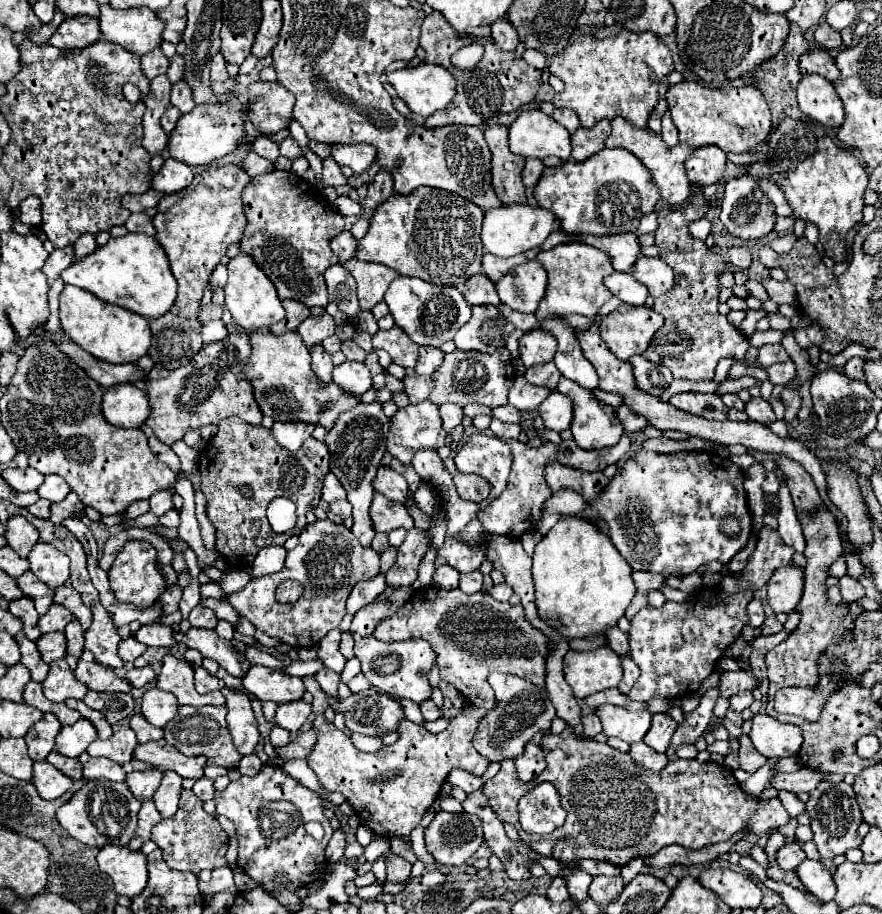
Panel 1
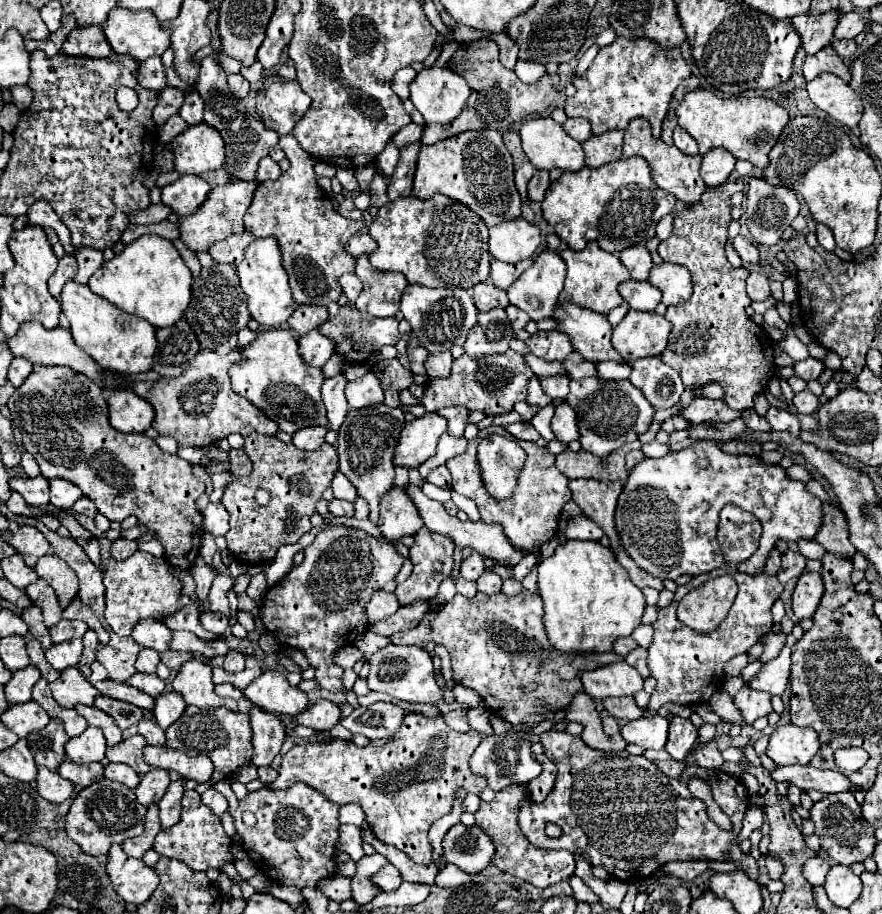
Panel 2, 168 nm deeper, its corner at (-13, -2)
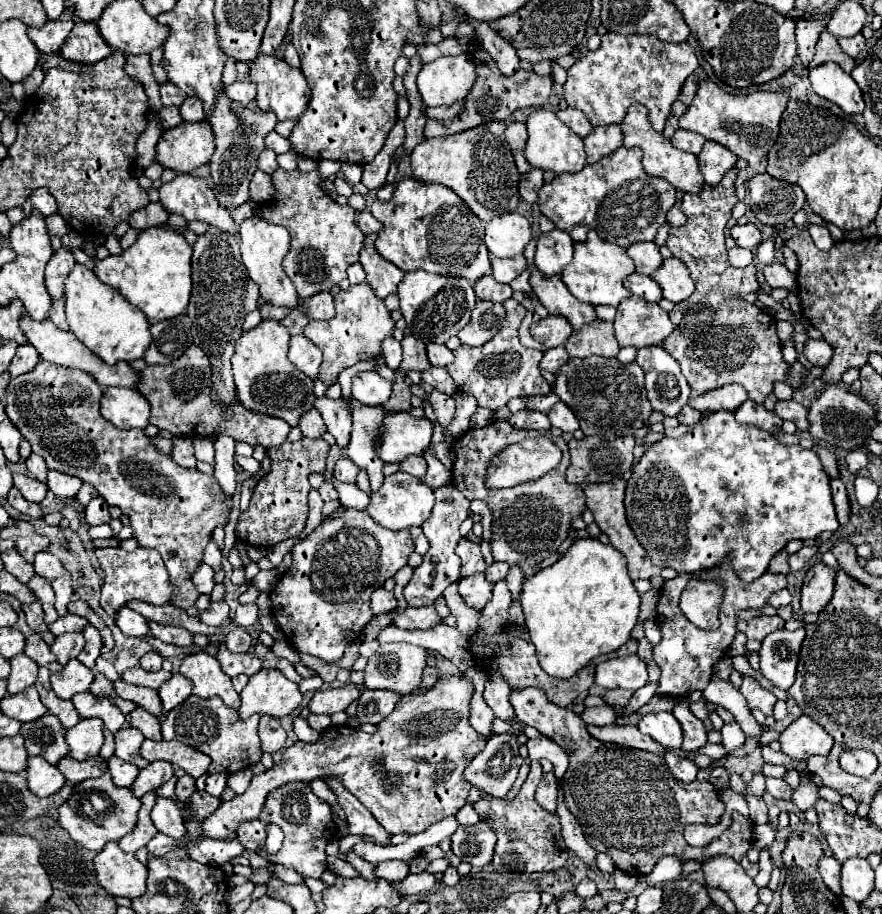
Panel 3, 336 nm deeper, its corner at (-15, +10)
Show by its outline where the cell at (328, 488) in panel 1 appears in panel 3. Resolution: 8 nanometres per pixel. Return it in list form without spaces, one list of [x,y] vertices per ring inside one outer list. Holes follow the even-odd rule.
[[[340,457],[336,461],[336,467],[334,467],[334,477],[342,483],[356,483],[356,475],[358,475],[358,467],[348,459],[348,457]]]

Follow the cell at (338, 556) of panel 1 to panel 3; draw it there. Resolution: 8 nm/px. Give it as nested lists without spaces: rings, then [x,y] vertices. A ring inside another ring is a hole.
[[[346,509],[346,513],[342,513],[338,519],[332,519],[332,521],[326,521],[326,523],[318,525],[304,541],[300,541],[300,543],[294,545],[294,549],[292,549],[292,567],[282,575],[282,579],[278,581],[278,585],[276,585],[276,587],[272,589],[272,593],[270,593],[272,611],[274,611],[274,617],[276,617],[276,621],[278,621],[280,629],[282,629],[282,633],[286,635],[288,641],[294,643],[294,647],[296,647],[300,653],[310,653],[310,655],[314,655],[314,657],[318,657],[318,659],[322,659],[322,661],[326,661],[326,663],[336,663],[336,661],[340,661],[348,643],[350,643],[352,639],[358,638],[362,627],[374,617],[374,615],[372,615],[372,609],[370,609],[370,595],[372,595],[372,591],[376,591],[378,587],[382,587],[388,577],[394,577],[396,571],[402,569],[402,567],[408,563],[408,555],[410,555],[412,551],[414,551],[414,541],[412,541],[412,537],[410,537],[408,529],[402,529],[402,531],[384,529],[384,527],[380,527],[378,523],[374,523],[372,517],[370,517],[366,511]]]

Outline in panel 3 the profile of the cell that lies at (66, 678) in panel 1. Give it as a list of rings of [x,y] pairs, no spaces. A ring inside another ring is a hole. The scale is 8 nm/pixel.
[[[70,659],[70,663],[64,665],[62,671],[52,673],[50,681],[52,681],[54,693],[60,699],[70,699],[72,695],[76,695],[80,691],[88,691],[94,681],[94,675],[78,659]]]

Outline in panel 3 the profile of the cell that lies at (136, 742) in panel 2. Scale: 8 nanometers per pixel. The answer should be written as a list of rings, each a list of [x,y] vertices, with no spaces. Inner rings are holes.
[[[128,727],[128,729],[120,729],[116,735],[116,757],[128,761],[128,763],[134,763],[136,767],[144,769],[150,765],[150,761],[146,761],[142,755],[140,755],[140,745],[144,741],[144,735],[140,731],[136,731],[136,727]]]

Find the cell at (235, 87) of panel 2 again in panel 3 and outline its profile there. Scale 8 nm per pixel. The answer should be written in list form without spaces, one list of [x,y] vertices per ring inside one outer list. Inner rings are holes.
[[[238,79],[226,87],[226,95],[232,101],[238,101],[240,105],[248,105],[256,97],[256,83],[252,83],[250,79],[244,79],[244,81]]]

